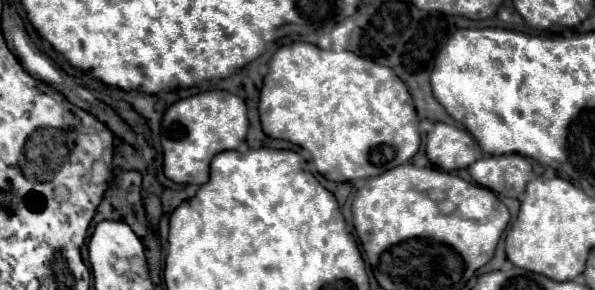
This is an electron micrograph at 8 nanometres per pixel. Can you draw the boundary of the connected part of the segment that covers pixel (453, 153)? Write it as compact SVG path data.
M436 123L434 131L428 133L426 139L426 155L436 167L456 171L478 159L478 147L468 131L446 123Z

